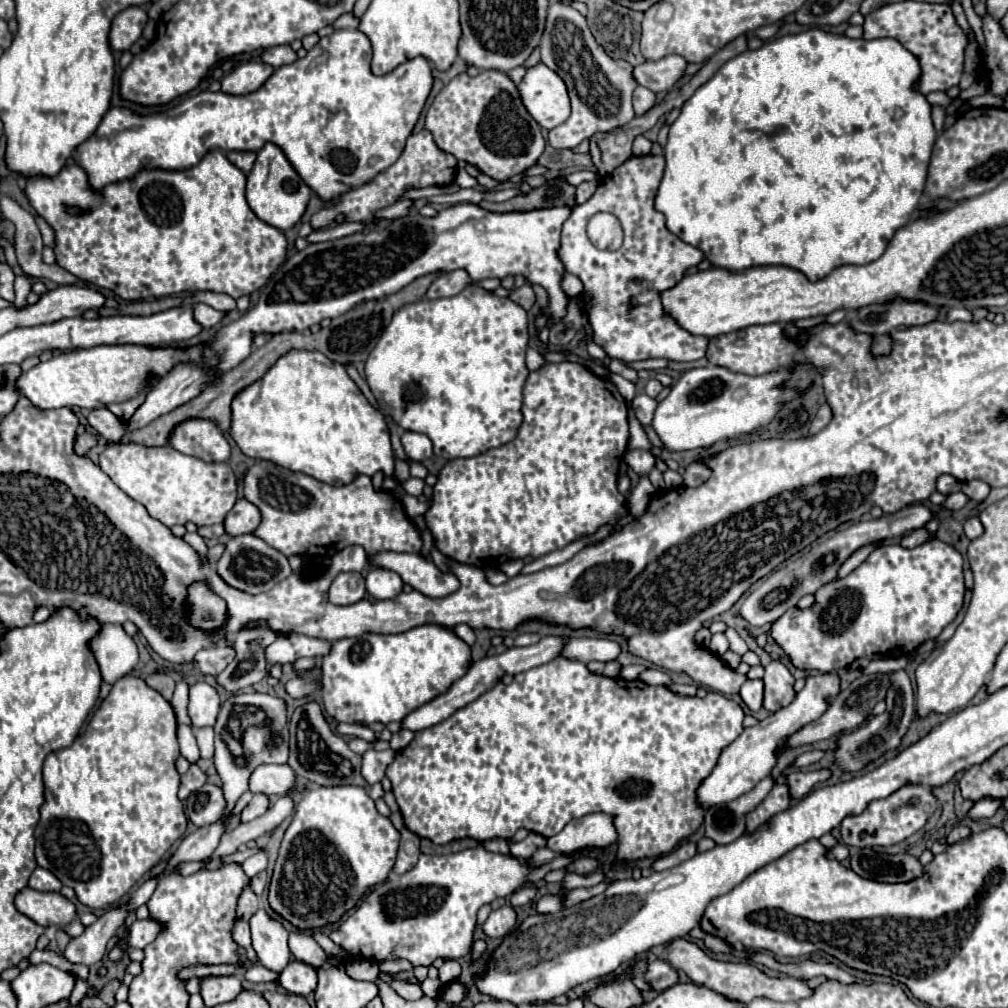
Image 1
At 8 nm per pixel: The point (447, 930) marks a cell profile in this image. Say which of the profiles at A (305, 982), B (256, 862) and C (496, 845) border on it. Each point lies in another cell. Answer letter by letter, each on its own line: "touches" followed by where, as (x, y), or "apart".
A: apart
B: apart
C: touches (494, 852)

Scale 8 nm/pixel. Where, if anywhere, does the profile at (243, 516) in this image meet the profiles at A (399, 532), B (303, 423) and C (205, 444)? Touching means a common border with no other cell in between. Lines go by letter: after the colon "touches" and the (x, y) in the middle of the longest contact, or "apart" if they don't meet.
A: touches (258, 510)
B: apart
C: apart

